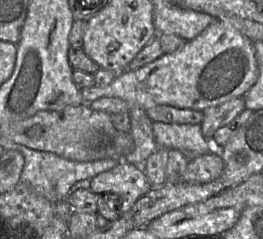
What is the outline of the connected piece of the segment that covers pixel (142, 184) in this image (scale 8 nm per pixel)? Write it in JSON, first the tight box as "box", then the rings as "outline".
{"box":[90,161,152,216],"outline":[[[121,161],[115,168],[91,179],[90,190],[96,194],[114,194],[120,198],[120,216],[132,209],[134,204],[152,189],[145,174],[145,164],[136,166]]]}

